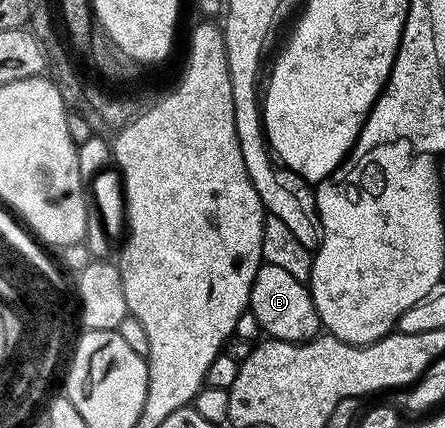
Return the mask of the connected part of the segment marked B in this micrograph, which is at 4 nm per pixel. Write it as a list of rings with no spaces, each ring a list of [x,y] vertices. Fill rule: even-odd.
[[[263,263],[259,268],[252,282],[248,310],[256,314],[256,322],[260,322],[263,333],[276,340],[300,344],[314,339],[320,332],[318,311],[310,296],[309,287],[303,281],[292,278],[292,274],[288,274],[288,270],[281,266]]]

